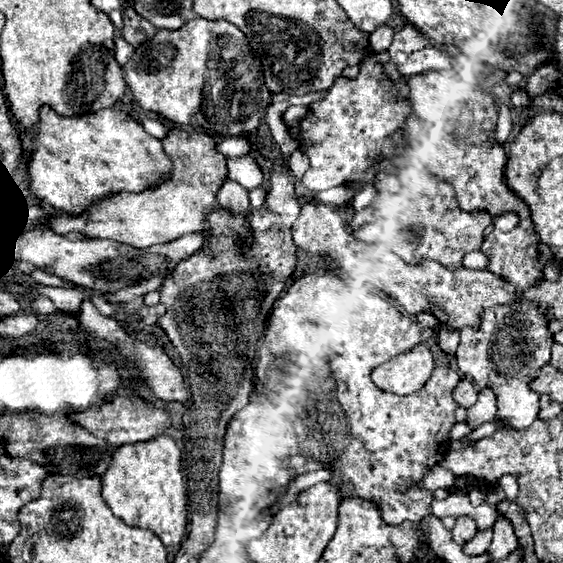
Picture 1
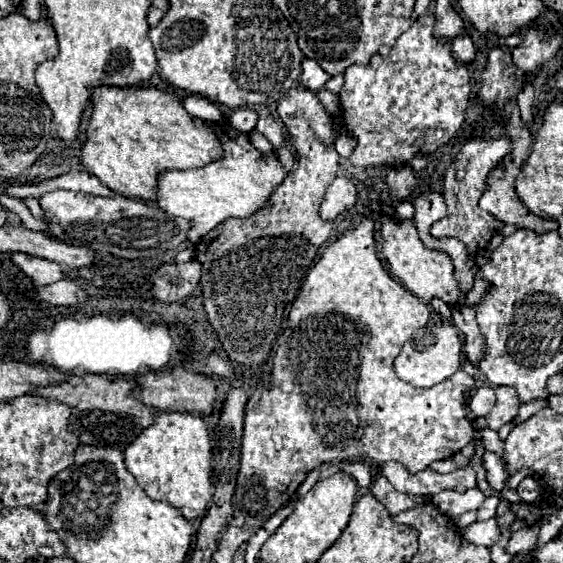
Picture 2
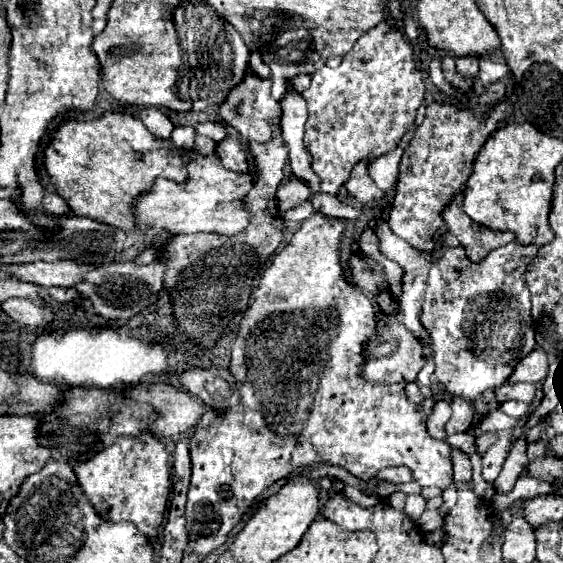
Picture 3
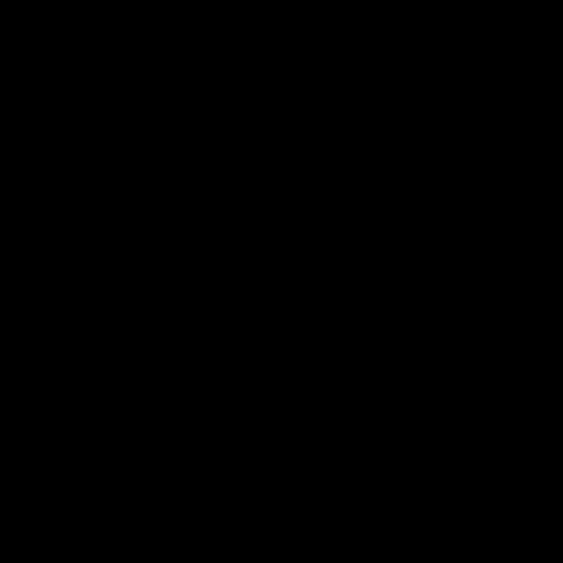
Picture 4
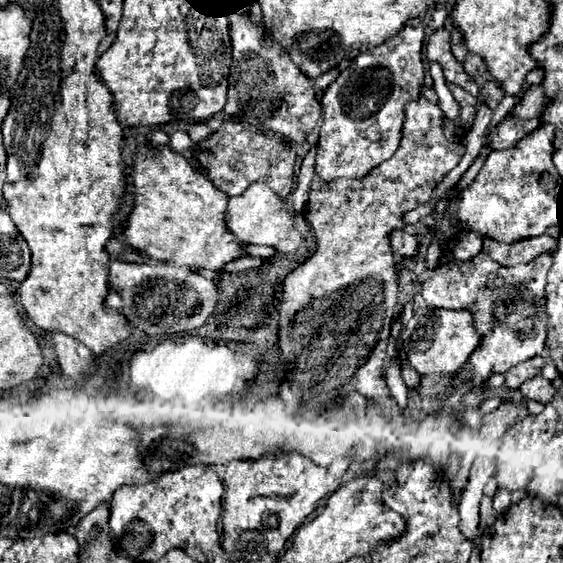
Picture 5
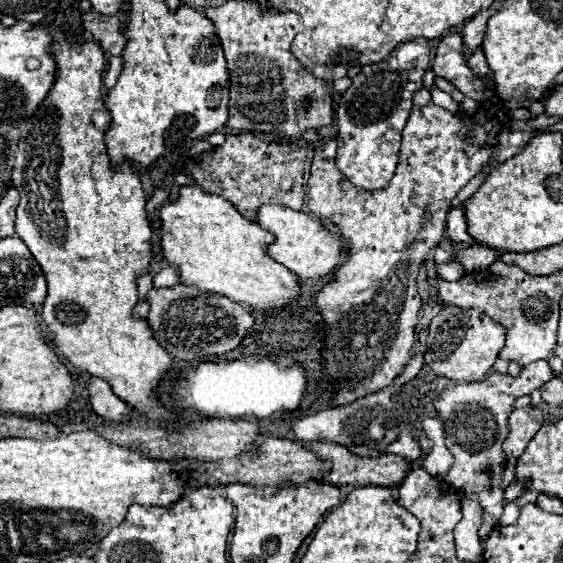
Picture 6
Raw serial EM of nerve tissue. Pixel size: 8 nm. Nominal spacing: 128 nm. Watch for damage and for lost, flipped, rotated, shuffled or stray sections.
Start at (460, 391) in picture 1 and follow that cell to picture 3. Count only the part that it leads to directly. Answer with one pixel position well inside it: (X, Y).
(439, 416)

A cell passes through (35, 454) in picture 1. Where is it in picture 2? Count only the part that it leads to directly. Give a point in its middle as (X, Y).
(103, 412)

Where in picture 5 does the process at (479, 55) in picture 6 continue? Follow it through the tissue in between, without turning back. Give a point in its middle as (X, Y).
(474, 66)

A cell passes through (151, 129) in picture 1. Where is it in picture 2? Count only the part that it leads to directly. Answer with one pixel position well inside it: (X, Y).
(196, 106)

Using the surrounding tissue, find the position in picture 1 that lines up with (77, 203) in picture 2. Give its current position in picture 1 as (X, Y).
(48, 240)

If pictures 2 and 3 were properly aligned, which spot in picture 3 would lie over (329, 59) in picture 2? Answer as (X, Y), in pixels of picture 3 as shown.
(277, 69)

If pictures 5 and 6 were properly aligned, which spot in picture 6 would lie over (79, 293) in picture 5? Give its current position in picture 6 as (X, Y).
(94, 317)

